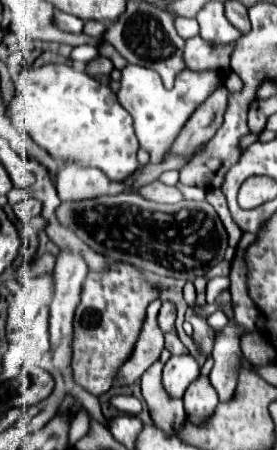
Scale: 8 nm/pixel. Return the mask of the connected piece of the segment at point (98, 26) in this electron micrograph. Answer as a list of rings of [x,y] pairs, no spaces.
[[[86,21],[84,25],[84,33],[90,37],[102,37],[106,31],[106,23],[102,21]]]

